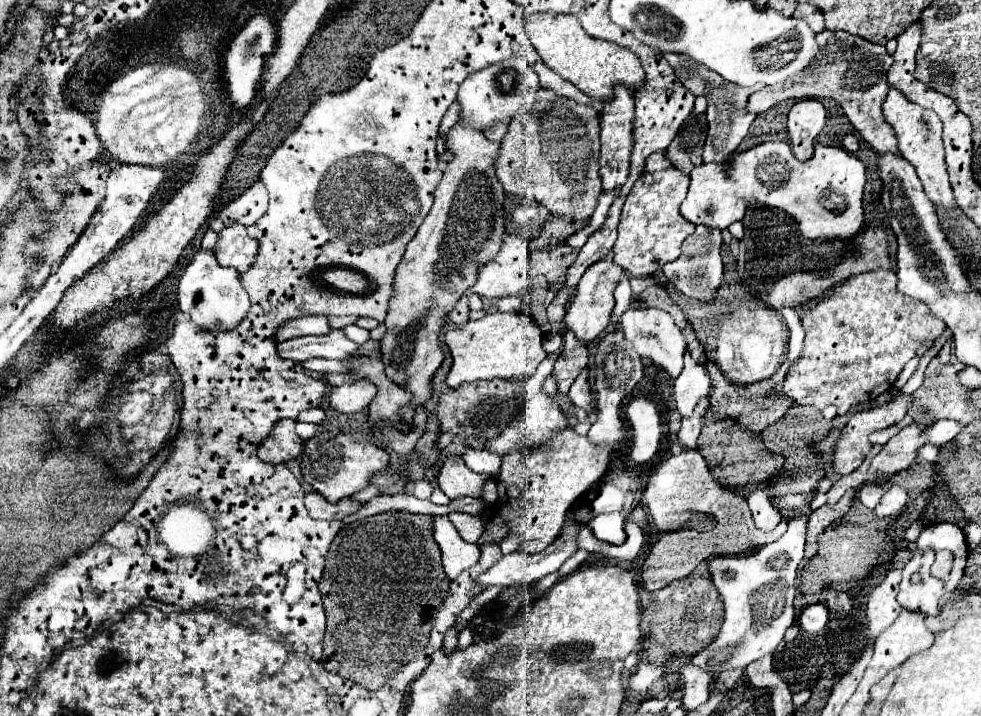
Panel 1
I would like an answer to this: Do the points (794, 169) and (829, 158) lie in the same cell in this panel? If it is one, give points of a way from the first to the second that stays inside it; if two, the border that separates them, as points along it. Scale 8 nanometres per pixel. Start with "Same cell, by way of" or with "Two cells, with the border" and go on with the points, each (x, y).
Same cell, by way of (829, 159)

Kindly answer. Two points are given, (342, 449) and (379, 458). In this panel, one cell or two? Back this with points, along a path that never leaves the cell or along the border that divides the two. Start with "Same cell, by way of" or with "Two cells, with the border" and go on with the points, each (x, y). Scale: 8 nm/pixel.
Same cell, by way of (367, 454)

